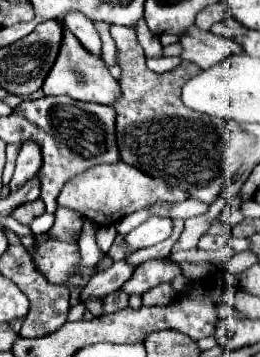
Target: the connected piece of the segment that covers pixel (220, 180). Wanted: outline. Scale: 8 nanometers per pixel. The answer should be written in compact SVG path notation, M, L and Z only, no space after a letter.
M111 26L111 36L117 46L117 66L121 68L121 96L113 102L117 112L115 134L119 158L123 158L125 164L145 170L149 176L189 190L191 198L211 204L221 194L223 184L229 182L221 168L221 132L229 130L229 122L189 110L181 102L181 86L191 74L199 74L201 68L191 62L181 62L171 72L151 72L145 66L145 54L133 28Z

